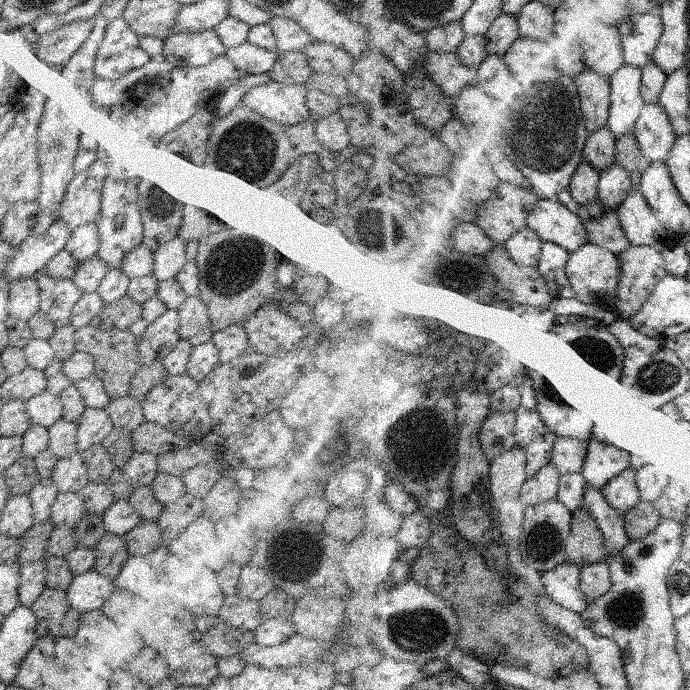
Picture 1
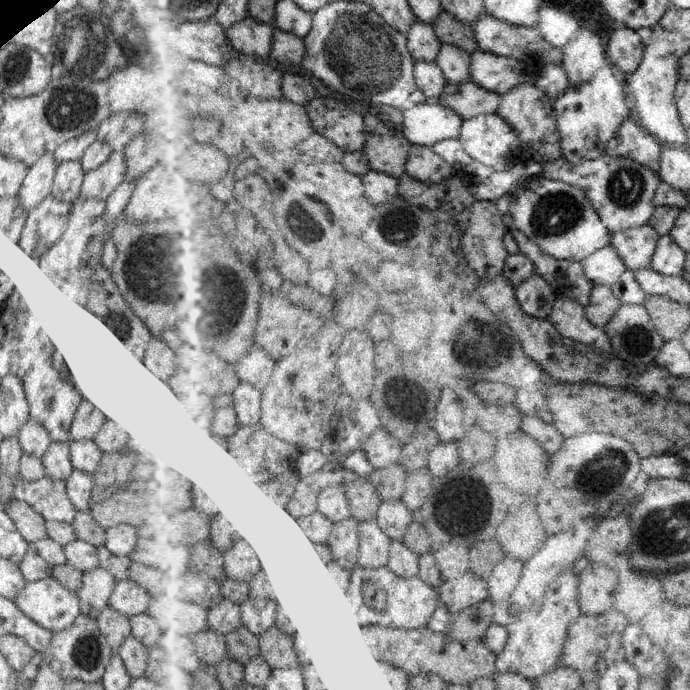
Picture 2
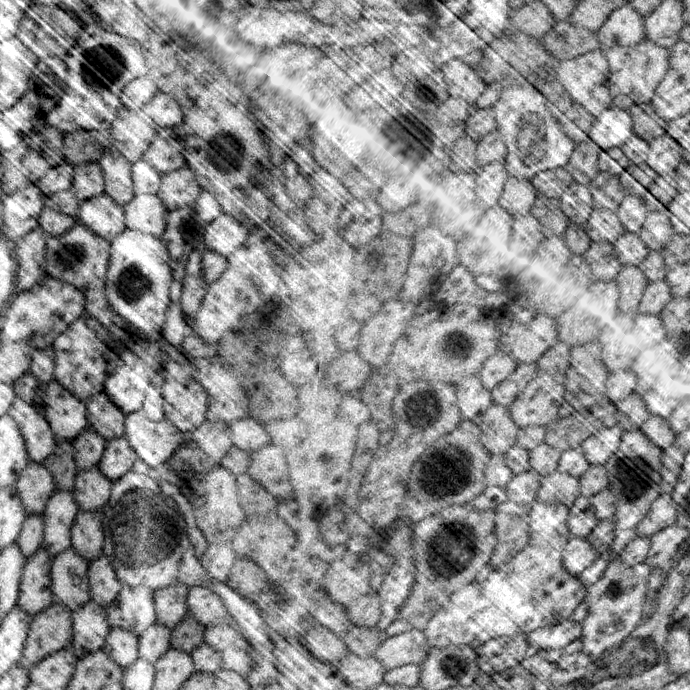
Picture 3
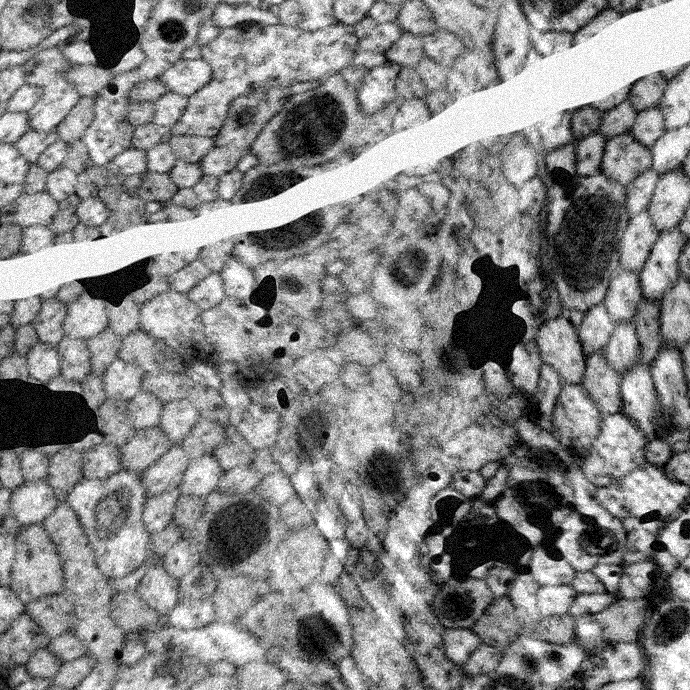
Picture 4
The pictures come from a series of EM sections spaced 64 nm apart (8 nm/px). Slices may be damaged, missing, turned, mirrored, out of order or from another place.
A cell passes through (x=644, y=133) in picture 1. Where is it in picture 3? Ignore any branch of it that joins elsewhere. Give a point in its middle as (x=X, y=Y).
(x=32, y=483)

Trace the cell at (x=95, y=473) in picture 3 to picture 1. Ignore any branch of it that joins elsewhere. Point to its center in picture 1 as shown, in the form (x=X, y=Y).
(x=602, y=151)

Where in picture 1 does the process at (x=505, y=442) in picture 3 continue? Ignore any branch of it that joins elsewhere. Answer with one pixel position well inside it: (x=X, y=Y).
(x=194, y=326)

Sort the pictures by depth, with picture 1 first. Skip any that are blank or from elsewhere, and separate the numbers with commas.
1, 2, 4, 3

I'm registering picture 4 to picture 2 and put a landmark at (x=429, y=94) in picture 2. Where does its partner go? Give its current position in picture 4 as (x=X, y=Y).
(x=585, y=331)

